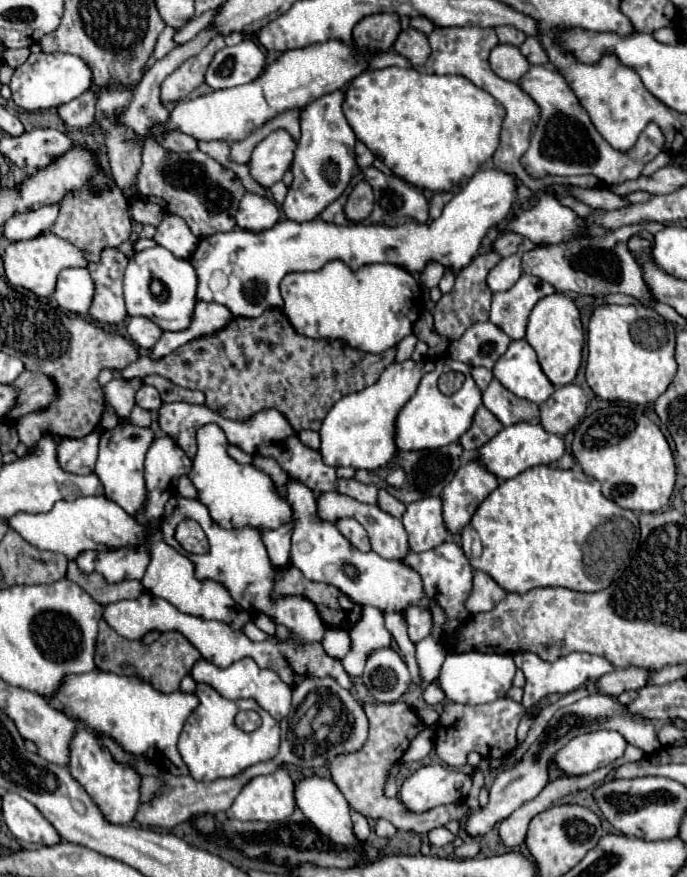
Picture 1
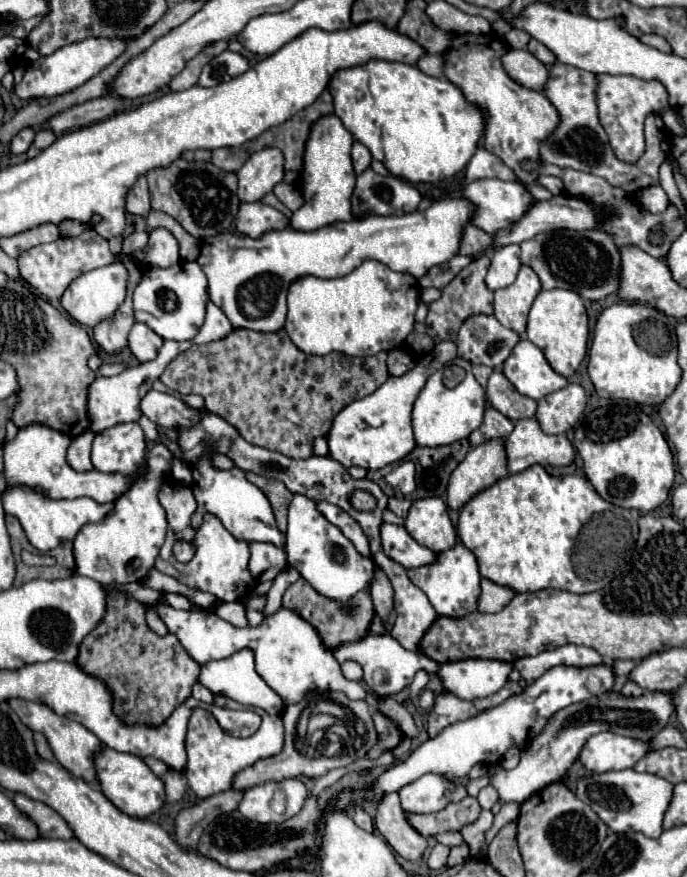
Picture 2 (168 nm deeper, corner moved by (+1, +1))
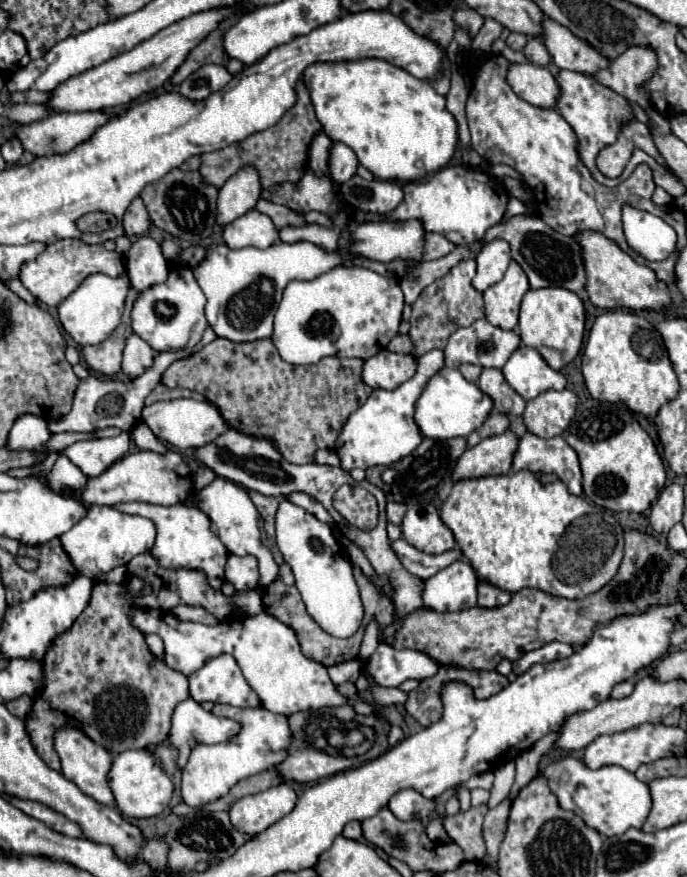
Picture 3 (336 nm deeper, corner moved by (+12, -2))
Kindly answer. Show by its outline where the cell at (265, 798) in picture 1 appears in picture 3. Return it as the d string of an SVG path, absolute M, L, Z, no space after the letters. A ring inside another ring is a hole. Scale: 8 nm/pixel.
M288 783L270 787L268 791L246 795L230 809L230 821L240 833L262 833L272 823L288 815L296 805L296 793Z

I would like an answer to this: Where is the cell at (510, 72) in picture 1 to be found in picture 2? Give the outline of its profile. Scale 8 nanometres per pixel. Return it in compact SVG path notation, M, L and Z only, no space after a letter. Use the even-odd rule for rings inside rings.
M507 50L501 56L505 72L521 86L541 90L547 80L547 68L527 50Z

